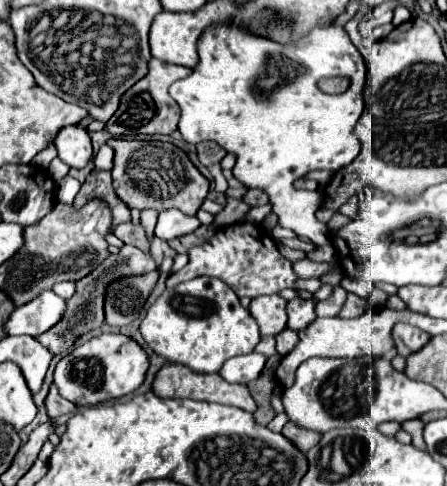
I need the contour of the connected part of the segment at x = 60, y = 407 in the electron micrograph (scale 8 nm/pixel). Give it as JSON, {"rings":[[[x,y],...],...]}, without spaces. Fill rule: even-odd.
{"rings":[[[52,384],[50,386],[50,394],[46,398],[46,410],[48,410],[48,416],[50,418],[58,418],[62,414],[72,414],[76,412],[76,406],[70,402],[70,400],[64,400],[60,394],[58,394],[58,388]]]}

